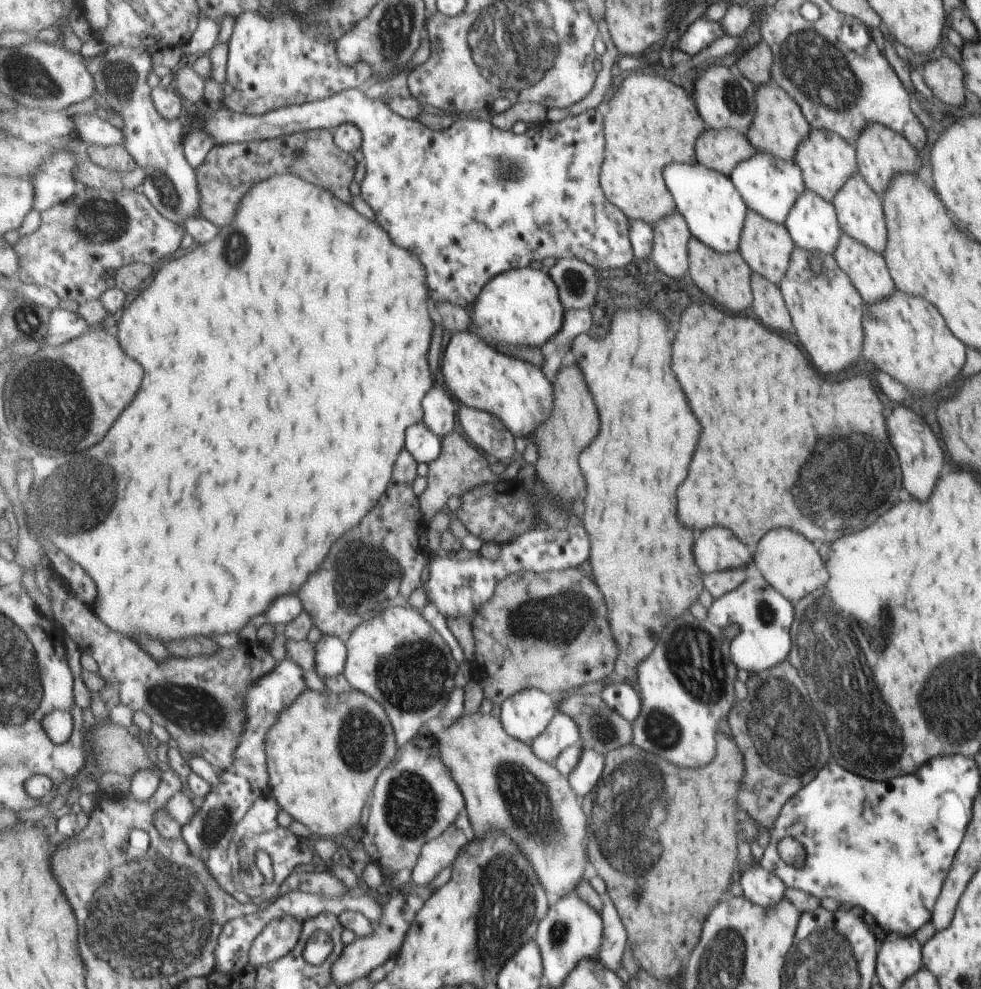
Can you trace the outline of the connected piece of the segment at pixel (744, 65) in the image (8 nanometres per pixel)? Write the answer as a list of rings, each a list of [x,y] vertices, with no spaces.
[[[759,41],[736,58],[736,67],[755,87],[770,82],[771,63],[772,52],[763,41]]]

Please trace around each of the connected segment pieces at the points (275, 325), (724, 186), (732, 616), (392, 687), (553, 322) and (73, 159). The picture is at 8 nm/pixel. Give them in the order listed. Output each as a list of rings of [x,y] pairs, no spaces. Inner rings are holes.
[[[294,174],[275,175],[255,183],[240,200],[240,207],[237,209],[233,222],[221,228],[219,234],[211,242],[197,244],[191,252],[165,262],[149,285],[141,289],[134,299],[130,299],[130,305],[124,310],[120,320],[117,322],[118,338],[121,346],[125,350],[129,350],[129,356],[137,358],[145,366],[145,386],[141,386],[141,394],[137,394],[137,402],[133,402],[133,406],[129,406],[129,410],[125,410],[125,414],[121,414],[121,418],[117,420],[117,426],[113,426],[113,430],[109,430],[109,438],[105,438],[101,444],[97,444],[97,446],[93,446],[89,450],[91,456],[95,456],[95,458],[99,458],[103,462],[109,462],[113,466],[113,470],[117,472],[117,504],[115,504],[117,510],[113,510],[113,514],[109,514],[109,518],[103,520],[115,501],[114,484],[112,482],[113,474],[109,467],[106,468],[106,466],[103,466],[94,458],[87,456],[76,456],[74,460],[70,460],[72,454],[59,457],[45,457],[41,455],[33,457],[35,464],[41,464],[41,470],[37,468],[37,474],[35,474],[35,464],[33,464],[32,488],[34,489],[35,485],[37,490],[56,467],[68,461],[72,462],[68,466],[62,466],[62,468],[59,466],[48,476],[50,480],[52,479],[51,488],[56,493],[56,497],[59,495],[59,498],[68,497],[70,500],[87,500],[87,506],[53,506],[51,511],[48,511],[48,532],[45,530],[45,534],[48,537],[53,537],[53,542],[58,550],[65,552],[73,562],[79,564],[93,578],[97,586],[97,597],[92,605],[95,614],[99,615],[101,620],[111,630],[126,634],[132,639],[137,638],[137,634],[141,634],[141,632],[148,633],[160,642],[190,636],[205,636],[213,639],[215,635],[237,633],[253,616],[259,616],[259,614],[265,616],[268,608],[277,597],[284,594],[297,595],[301,587],[308,581],[308,578],[320,569],[319,566],[323,564],[323,560],[329,556],[329,550],[335,544],[335,540],[339,540],[347,531],[359,525],[363,517],[376,508],[376,504],[387,492],[392,482],[392,474],[398,459],[397,456],[400,456],[400,452],[406,448],[408,428],[424,420],[424,398],[428,396],[431,388],[434,387],[433,374],[431,374],[431,368],[429,368],[429,348],[431,348],[431,338],[433,338],[433,330],[435,330],[435,322],[433,322],[431,312],[429,312],[429,298],[431,297],[432,294],[428,285],[428,270],[417,255],[414,255],[405,247],[400,247],[381,223],[373,223],[373,220],[369,220],[367,216],[359,214],[353,206],[341,200],[335,193],[325,189],[323,186],[320,187],[315,183],[309,182],[301,175]],[[251,270],[255,274],[255,282],[259,282],[259,284],[245,280],[247,278],[245,272],[251,272]]]
[[[681,162],[664,166],[663,177],[671,192],[675,210],[685,219],[691,237],[718,253],[728,253],[738,248],[746,204],[733,186],[732,179],[701,163]]]
[[[749,576],[735,590],[726,592],[714,598],[710,605],[706,608],[707,620],[715,626],[723,627],[723,624],[733,622],[739,625],[739,634],[730,641],[731,659],[736,663],[737,670],[745,670],[748,673],[761,672],[776,665],[781,660],[787,659],[789,654],[789,626],[794,622],[793,612],[791,612],[791,604],[784,595],[776,591],[769,583],[761,576]]]
[[[394,606],[381,614],[362,622],[346,640],[348,660],[343,675],[352,689],[359,690],[381,703],[391,724],[397,726],[398,745],[403,748],[420,734],[423,724],[443,714],[451,690],[455,686],[458,662],[453,656],[449,643],[425,618],[423,612],[411,606]]]
[[[530,267],[511,269],[492,278],[471,308],[476,333],[494,347],[503,342],[541,348],[564,328],[566,313],[554,278],[543,268]]]
[[[61,150],[50,159],[33,182],[35,186],[35,202],[33,209],[42,213],[55,205],[67,202],[83,187],[75,180],[73,171],[85,161],[87,156],[73,154],[69,150]]]

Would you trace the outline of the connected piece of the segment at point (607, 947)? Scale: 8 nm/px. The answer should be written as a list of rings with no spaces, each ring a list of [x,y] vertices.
[[[605,896],[603,908],[600,915],[603,919],[604,929],[598,958],[611,970],[617,970],[621,966],[627,942],[629,942],[628,932],[623,917],[615,908],[613,900]]]

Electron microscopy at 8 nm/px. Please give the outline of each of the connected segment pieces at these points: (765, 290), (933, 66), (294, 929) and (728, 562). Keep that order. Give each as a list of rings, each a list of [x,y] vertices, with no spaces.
[[[752,273],[751,289],[753,314],[761,318],[761,322],[765,322],[769,330],[787,332],[791,328],[790,316],[781,298],[778,285],[769,282],[764,276],[761,276],[761,273]]]
[[[939,55],[939,58],[929,59],[920,66],[919,71],[934,97],[951,105],[953,110],[963,104],[964,73],[951,58]]]
[[[295,917],[271,921],[252,944],[251,964],[255,969],[289,954],[300,944],[304,924]]]
[[[721,526],[697,534],[697,542],[693,542],[693,558],[697,558],[702,574],[745,567],[752,560],[748,548]]]

